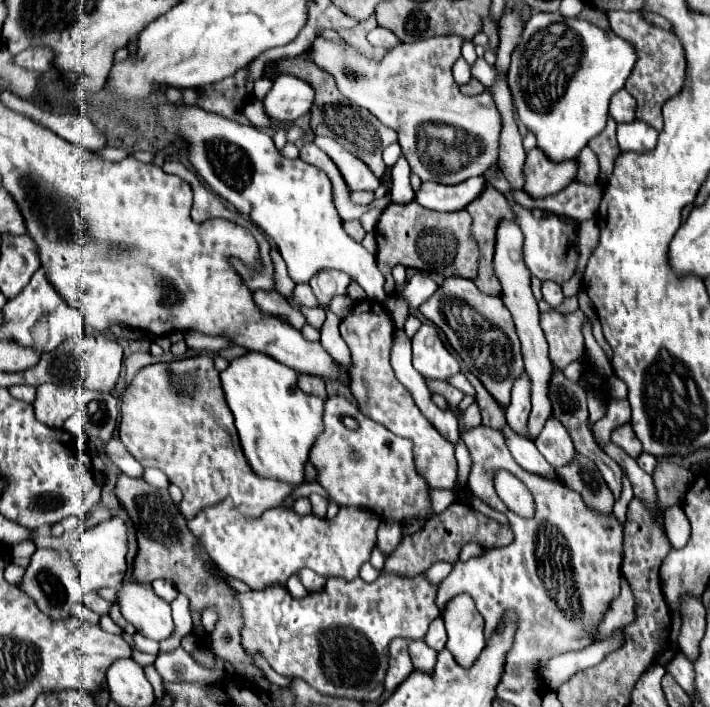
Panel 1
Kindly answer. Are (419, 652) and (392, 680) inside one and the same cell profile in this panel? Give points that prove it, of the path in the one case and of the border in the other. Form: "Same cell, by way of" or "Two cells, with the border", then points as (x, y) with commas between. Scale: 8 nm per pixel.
Two cells, with the border (413, 639), (413, 642), (409, 645), (409, 655), (413, 667), (415, 669)

